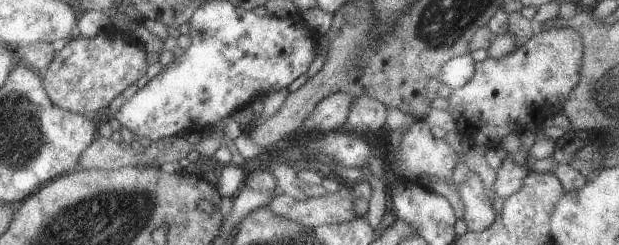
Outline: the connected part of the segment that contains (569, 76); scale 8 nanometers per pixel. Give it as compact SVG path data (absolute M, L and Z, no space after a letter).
M563 28L563 29L547 29L547 31L536 30L534 36L531 37L525 44L518 47L518 49L511 53L510 55L501 57L501 58L491 58L490 56L481 63L476 63L476 73L471 77L471 80L464 87L453 90L451 96L448 99L449 108L447 109L448 113L455 119L458 131L461 138L465 137L469 139L469 142L479 147L484 147L485 151L489 151L492 147L497 147L501 141L508 134L517 134L522 135L526 128L531 123L543 123L548 118L555 116L558 113L561 113L564 109L564 104L566 103L567 97L573 92L573 89L578 85L580 79L580 72L582 69L582 58L584 55L584 46L582 45L582 38L580 34L577 34L577 31L574 31L572 28Z

